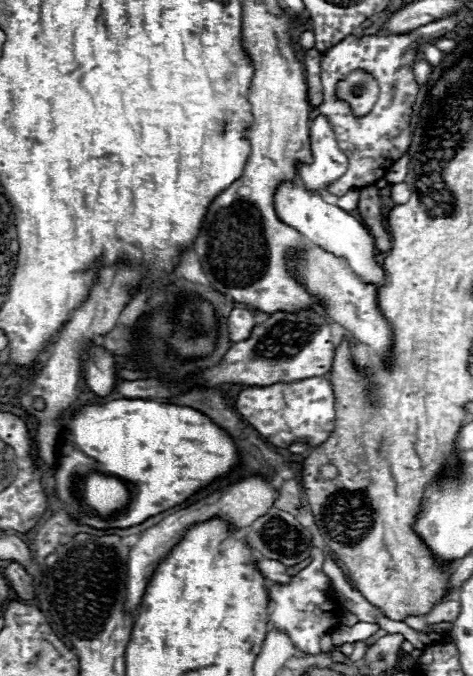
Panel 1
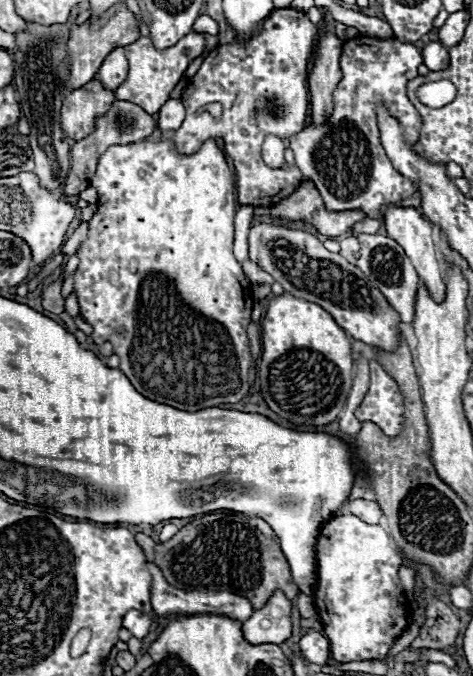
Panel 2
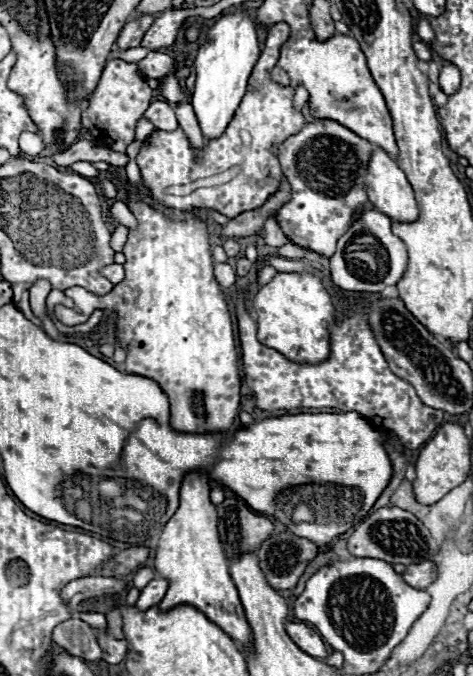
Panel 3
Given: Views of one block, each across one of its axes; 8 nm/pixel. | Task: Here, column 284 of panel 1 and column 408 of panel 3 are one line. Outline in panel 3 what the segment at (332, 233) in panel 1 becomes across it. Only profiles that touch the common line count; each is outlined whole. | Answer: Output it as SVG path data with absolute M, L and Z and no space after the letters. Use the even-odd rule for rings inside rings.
M374 148L368 164L366 192L374 208L394 222L416 222L418 206L414 202L412 186L404 172L382 148Z

